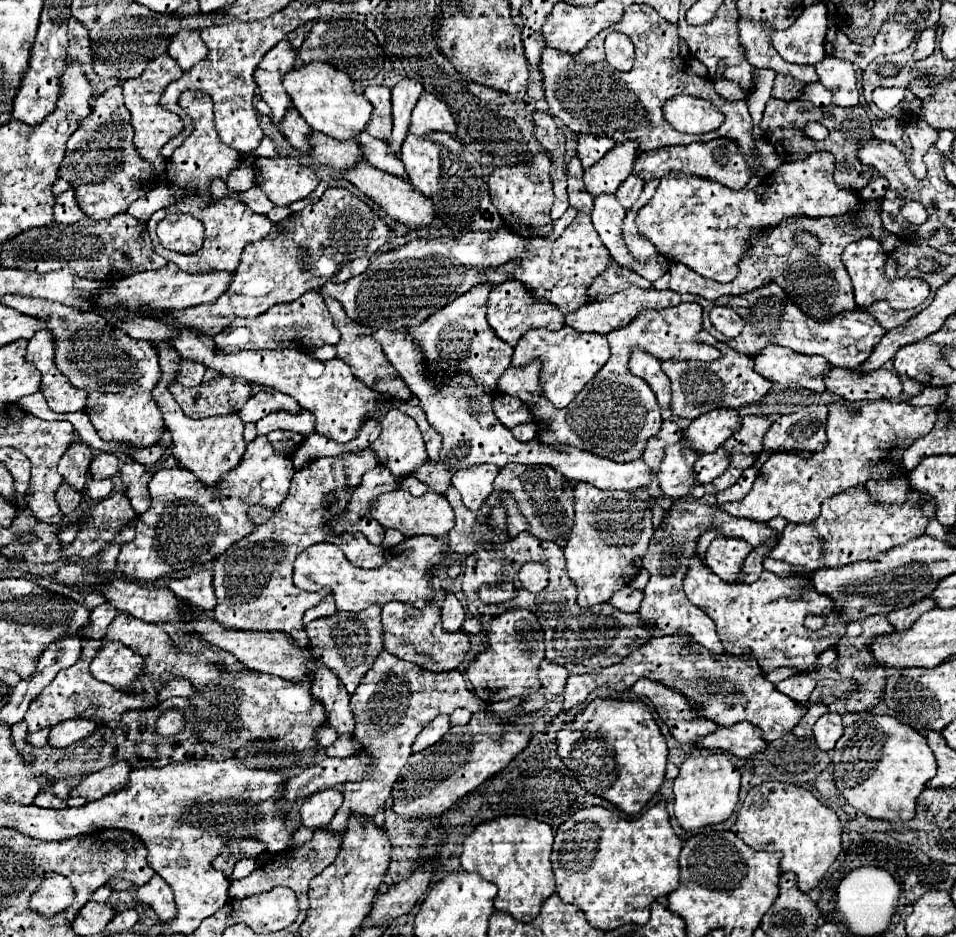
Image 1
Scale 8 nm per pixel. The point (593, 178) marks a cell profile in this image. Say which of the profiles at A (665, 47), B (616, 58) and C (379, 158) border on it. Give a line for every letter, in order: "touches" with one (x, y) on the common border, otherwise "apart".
A: touches (631, 139)
B: apart
C: apart

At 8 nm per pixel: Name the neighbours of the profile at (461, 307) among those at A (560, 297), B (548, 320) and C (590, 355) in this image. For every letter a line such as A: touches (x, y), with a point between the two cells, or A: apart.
A: touches (448, 303)
B: touches (490, 325)
C: touches (512, 355)

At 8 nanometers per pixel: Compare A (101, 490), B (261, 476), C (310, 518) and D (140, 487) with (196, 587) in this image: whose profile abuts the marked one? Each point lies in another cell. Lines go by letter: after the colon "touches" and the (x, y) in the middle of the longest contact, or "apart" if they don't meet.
A: apart
B: touches (189, 574)
C: touches (214, 590)
D: apart

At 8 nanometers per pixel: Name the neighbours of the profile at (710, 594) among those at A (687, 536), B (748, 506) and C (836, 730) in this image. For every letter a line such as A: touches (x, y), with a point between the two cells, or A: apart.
A: touches (699, 607)
B: apart
C: apart

